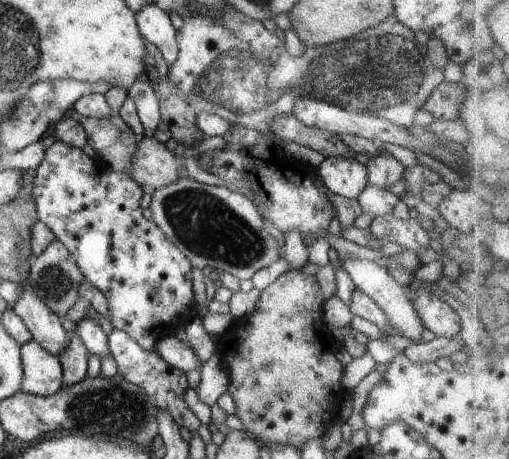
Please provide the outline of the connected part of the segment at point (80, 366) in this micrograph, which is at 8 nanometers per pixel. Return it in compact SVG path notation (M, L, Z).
M67 331L67 337L66 348L57 356L63 368L63 384L66 387L86 378L87 360L90 355L77 331Z

